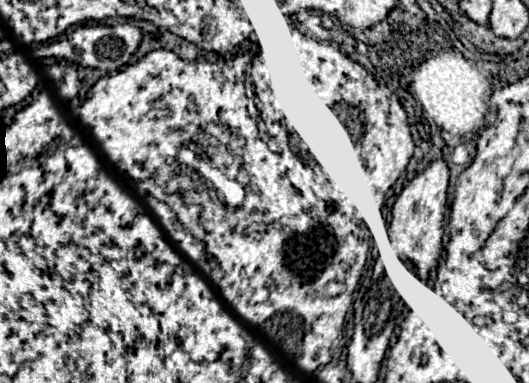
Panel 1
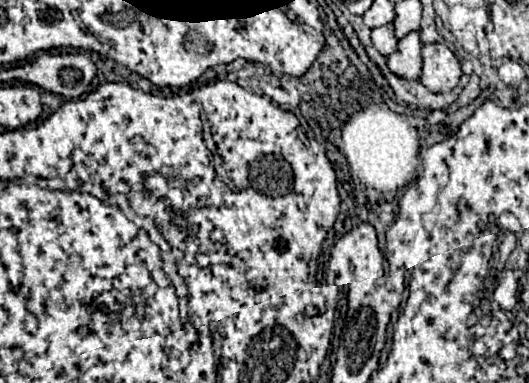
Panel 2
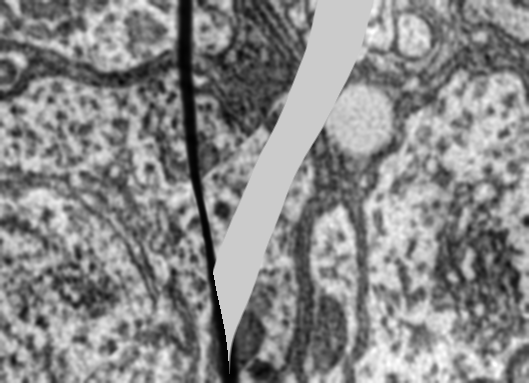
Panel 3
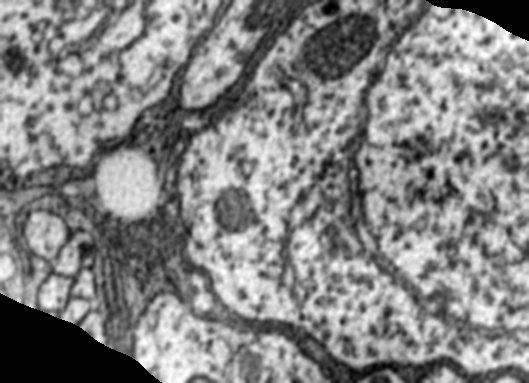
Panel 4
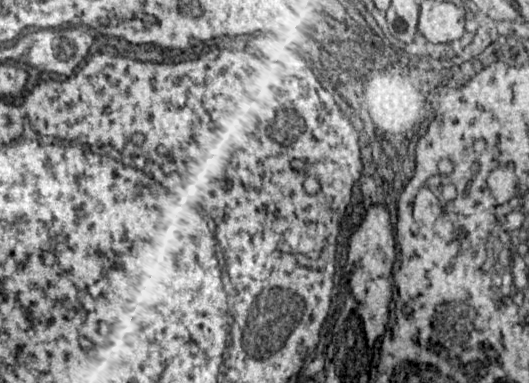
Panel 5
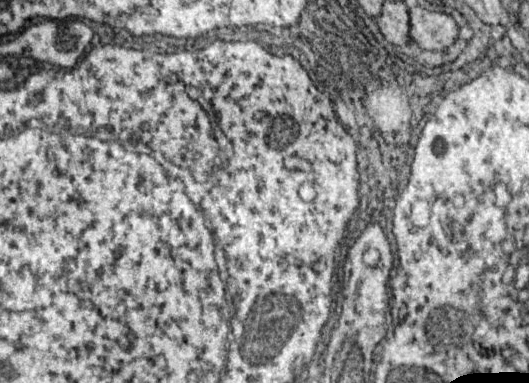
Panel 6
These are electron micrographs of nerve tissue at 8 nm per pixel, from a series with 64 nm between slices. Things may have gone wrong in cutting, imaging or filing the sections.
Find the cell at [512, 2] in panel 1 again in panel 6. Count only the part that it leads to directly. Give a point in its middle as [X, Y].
[431, 30]

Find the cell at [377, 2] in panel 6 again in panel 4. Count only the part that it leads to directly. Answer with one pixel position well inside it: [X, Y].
[83, 286]

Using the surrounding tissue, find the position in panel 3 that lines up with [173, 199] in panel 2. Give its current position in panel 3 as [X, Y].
[125, 189]

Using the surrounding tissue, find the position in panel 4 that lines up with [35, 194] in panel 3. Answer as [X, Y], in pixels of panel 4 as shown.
[420, 272]

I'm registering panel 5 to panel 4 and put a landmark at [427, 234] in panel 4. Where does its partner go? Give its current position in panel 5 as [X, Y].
[97, 210]

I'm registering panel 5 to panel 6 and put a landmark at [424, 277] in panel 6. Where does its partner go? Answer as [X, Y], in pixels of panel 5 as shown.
[428, 270]

